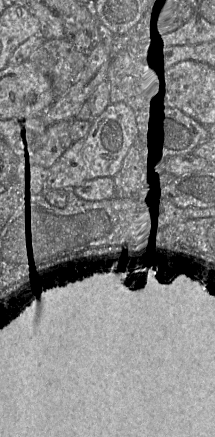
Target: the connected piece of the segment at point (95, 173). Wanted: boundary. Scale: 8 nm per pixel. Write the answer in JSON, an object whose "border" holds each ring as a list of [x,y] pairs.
{"border":[[[124,102],[111,103],[102,114],[94,117],[87,136],[75,141],[52,166],[49,189],[74,189],[98,177],[113,178],[122,168],[124,158],[138,140],[140,132],[139,117],[135,110]]]}

